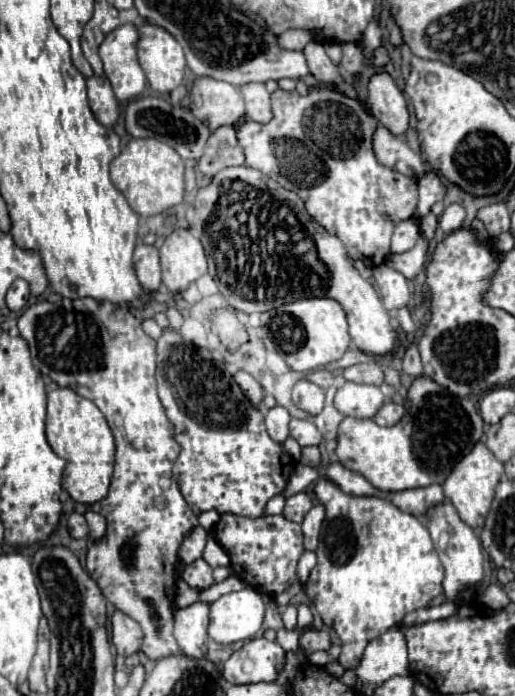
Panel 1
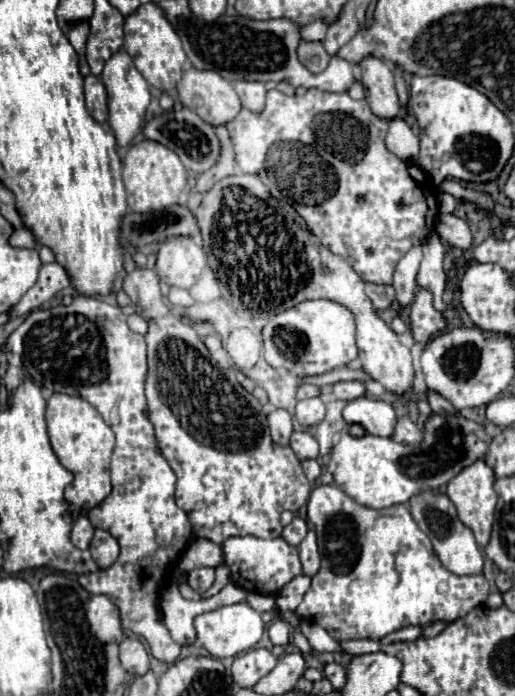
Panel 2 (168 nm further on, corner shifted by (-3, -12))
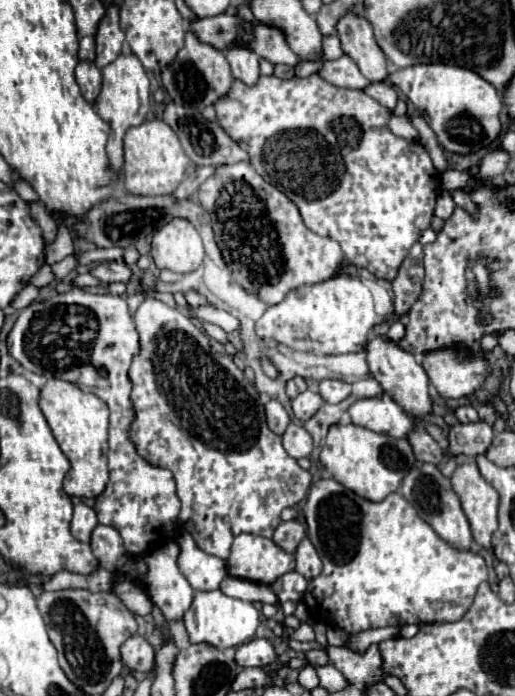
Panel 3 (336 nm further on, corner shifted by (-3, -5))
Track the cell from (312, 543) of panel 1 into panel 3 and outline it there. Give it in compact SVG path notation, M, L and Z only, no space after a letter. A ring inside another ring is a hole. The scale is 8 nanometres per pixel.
M305 537L299 543L299 547L295 551L295 559L297 559L297 573L301 573L307 581L313 579L313 577L317 577L321 573L323 565L321 565L321 559L319 559L315 547L311 545L309 537Z

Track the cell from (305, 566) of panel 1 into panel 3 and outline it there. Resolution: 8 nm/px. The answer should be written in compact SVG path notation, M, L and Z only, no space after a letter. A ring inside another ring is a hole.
M289 571L283 577L279 577L273 585L271 585L273 593L277 595L279 603L285 601L299 601L307 589L307 579L297 573L297 571Z

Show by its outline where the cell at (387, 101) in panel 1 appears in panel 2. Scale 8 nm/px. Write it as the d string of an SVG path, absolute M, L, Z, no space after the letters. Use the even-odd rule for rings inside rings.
M365 56L359 62L359 68L361 68L361 84L367 90L365 100L369 102L371 110L387 120L399 116L401 106L395 92L393 68L375 56Z

